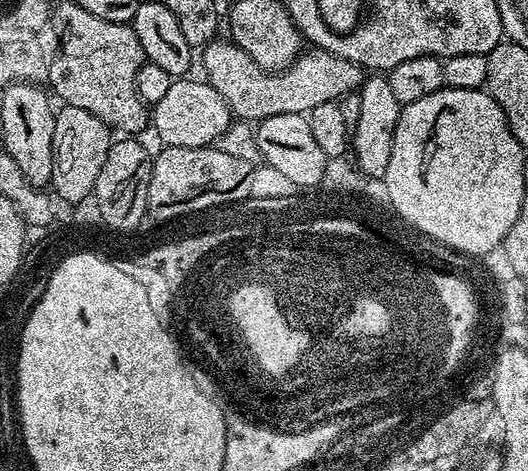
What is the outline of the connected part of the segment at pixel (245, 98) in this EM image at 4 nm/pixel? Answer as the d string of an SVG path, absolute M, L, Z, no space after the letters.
M221 37L203 48L199 55L199 63L205 66L204 78L223 97L230 112L238 120L244 121L260 121L267 117L275 117L279 113L305 115L311 109L315 109L315 105L323 105L323 101L340 101L350 93L360 92L361 84L367 78L366 68L343 57L335 57L335 53L327 53L318 47L302 50L286 71L265 71L259 65L255 65L255 61L251 61L251 57L247 57L247 53L243 53L243 49L239 49L236 43Z

